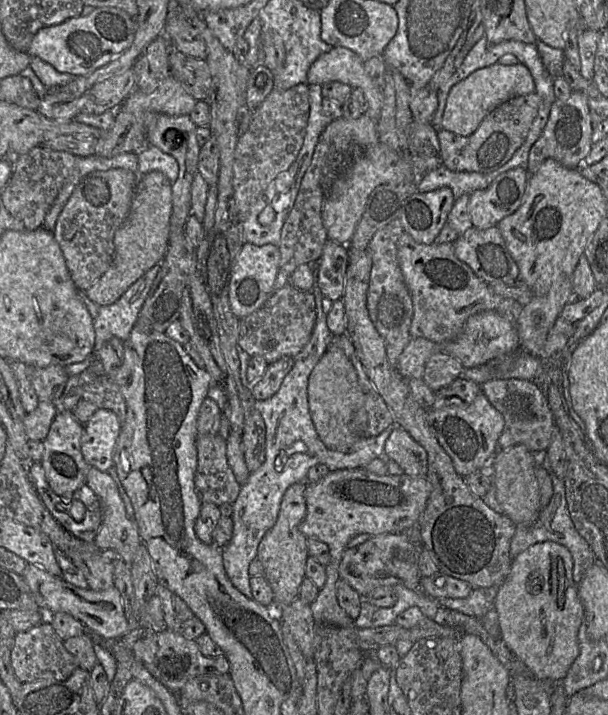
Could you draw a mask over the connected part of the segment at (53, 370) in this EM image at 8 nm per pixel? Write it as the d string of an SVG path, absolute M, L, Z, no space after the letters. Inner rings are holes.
M51 365L44 368L30 367L30 383L40 401L57 401L63 395L69 379L65 367Z

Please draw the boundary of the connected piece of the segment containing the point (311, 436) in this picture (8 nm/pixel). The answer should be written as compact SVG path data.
M318 302L318 316L308 345L295 354L295 364L283 380L278 392L267 400L256 400L255 407L260 412L266 426L266 456L264 462L251 472L232 503L233 533L223 548L223 566L232 585L243 595L252 598L249 565L256 559L257 548L266 532L275 524L282 498L293 484L305 482L308 470L317 464L326 465L330 470L363 468L375 459L389 459L384 445L395 429L395 424L387 427L379 435L358 440L349 451L329 449L320 439L308 404L309 376L317 362L326 354L333 339L343 334L334 334L327 327L322 302Z

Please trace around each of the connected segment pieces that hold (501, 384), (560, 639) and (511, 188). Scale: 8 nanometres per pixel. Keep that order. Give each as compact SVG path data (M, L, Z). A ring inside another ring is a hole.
M499 378L485 382L482 390L504 418L504 429L497 442L498 450L524 445L533 453L547 451L553 440L555 423L544 387L534 380Z
M536 543L513 558L510 571L499 586L494 608L502 639L535 678L558 682L578 657L579 629L584 610L573 580L573 558L563 545Z
M524 167L499 175L487 188L470 194L468 210L474 228L495 227L523 203L530 171Z

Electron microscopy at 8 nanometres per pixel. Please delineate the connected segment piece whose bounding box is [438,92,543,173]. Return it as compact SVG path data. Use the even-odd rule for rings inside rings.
M536 92L510 98L492 110L476 131L468 136L462 136L440 127L438 139L441 164L452 171L481 173L500 168L525 142L542 102L543 99Z

